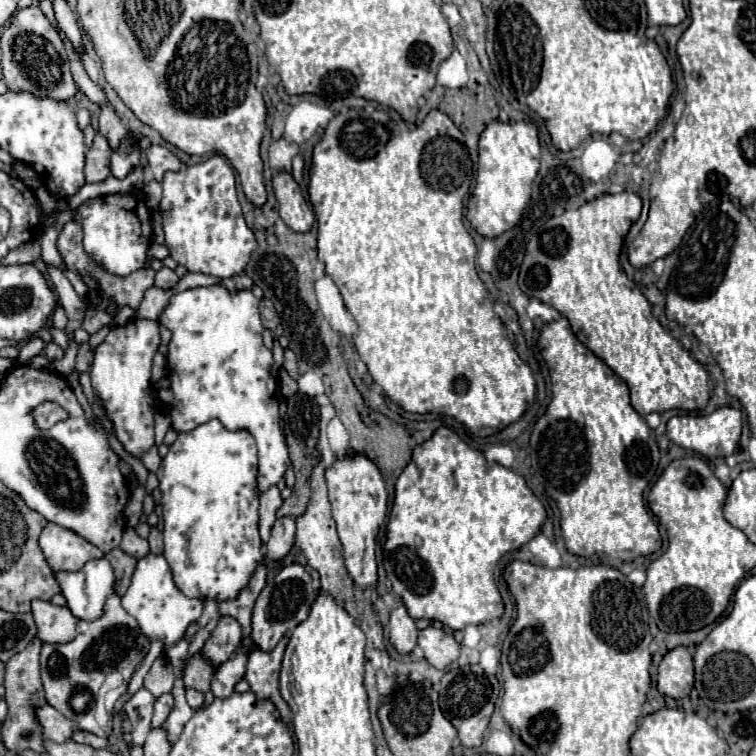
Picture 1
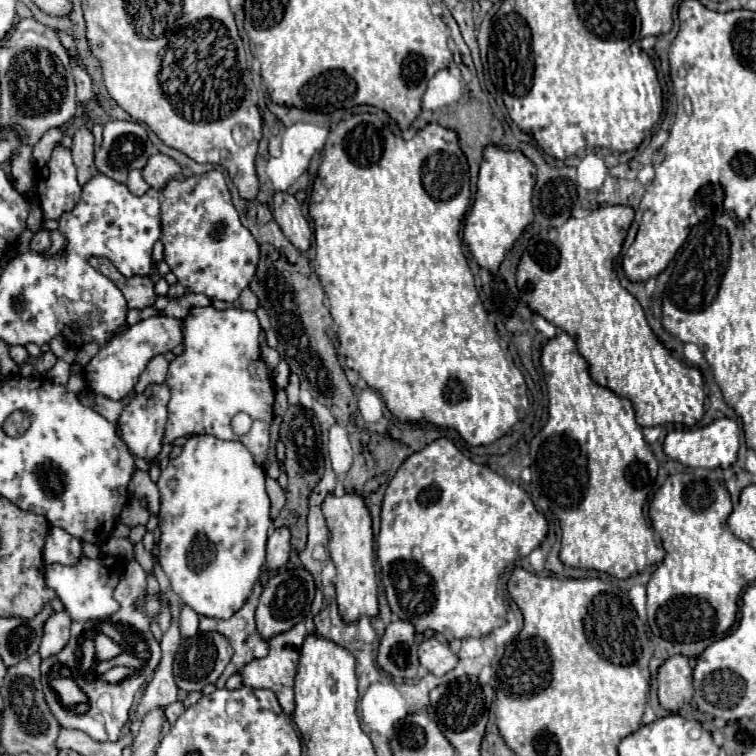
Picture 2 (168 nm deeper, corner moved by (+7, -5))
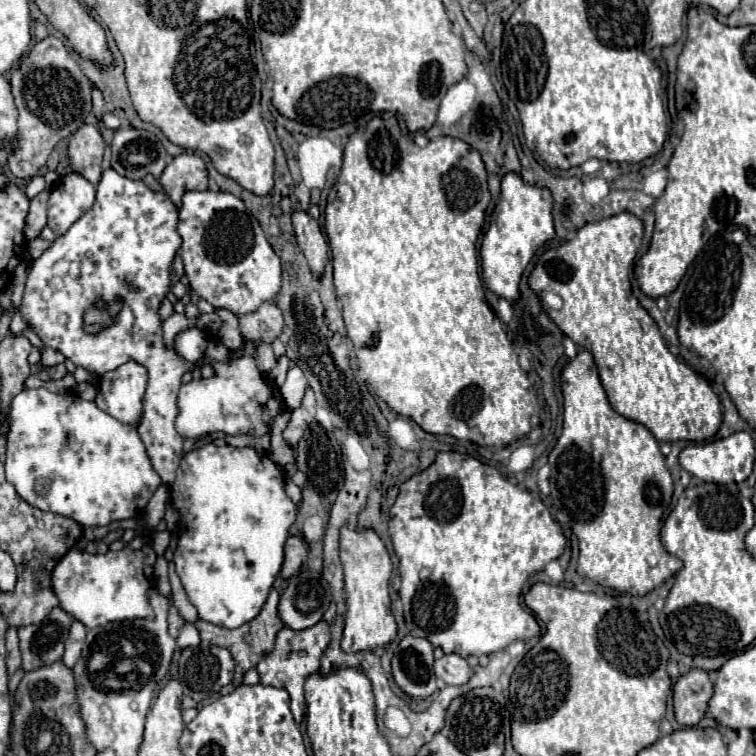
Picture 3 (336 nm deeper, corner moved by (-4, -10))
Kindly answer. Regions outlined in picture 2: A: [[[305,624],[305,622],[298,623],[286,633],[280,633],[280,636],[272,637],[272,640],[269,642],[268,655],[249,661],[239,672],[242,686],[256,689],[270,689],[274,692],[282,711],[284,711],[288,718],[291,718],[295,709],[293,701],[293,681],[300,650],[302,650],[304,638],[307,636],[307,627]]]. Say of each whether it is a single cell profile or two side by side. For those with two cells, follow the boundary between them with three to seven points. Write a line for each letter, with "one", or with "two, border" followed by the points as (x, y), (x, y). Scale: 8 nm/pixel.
A: one

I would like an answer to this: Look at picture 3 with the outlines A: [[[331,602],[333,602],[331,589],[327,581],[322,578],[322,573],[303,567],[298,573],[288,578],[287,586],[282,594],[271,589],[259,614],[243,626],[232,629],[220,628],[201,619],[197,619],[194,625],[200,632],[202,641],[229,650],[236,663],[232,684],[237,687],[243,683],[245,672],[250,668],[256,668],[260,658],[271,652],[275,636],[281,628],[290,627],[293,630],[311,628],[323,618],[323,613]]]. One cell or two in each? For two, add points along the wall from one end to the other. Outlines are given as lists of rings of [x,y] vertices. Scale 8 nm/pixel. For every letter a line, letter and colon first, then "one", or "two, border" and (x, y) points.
A: two, border (280, 594), (277, 613), (284, 626)

